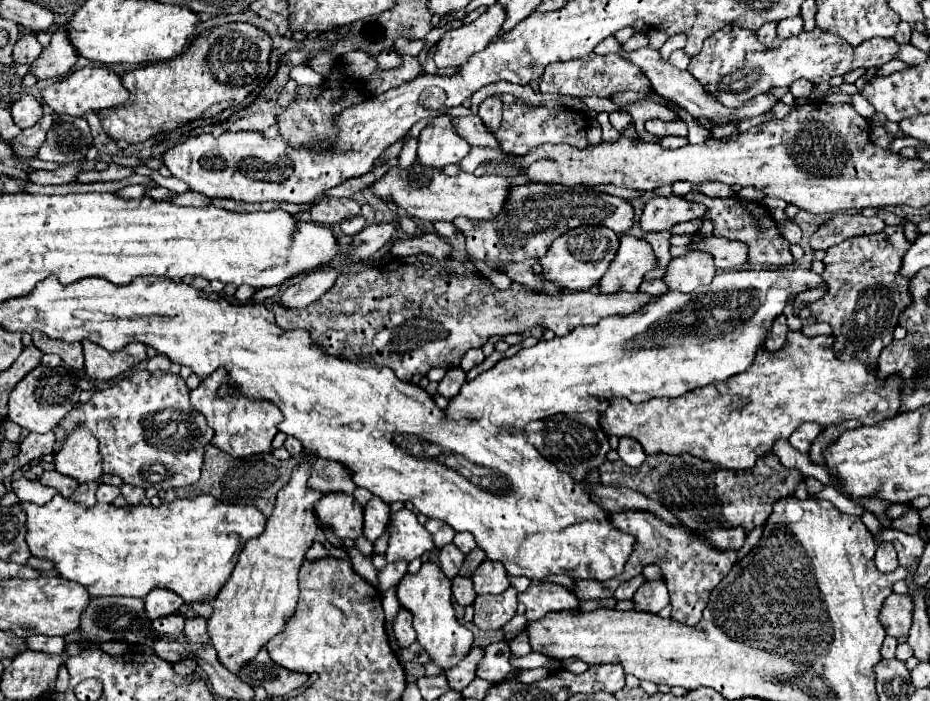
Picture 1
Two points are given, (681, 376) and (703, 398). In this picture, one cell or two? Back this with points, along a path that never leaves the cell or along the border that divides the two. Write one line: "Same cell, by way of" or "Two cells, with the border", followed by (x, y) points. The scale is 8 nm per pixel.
Two cells, with the border (650, 400), (656, 397), (679, 398), (683, 394), (688, 394), (700, 387), (708, 386), (710, 383), (727, 381), (727, 378), (735, 377), (735, 374)

